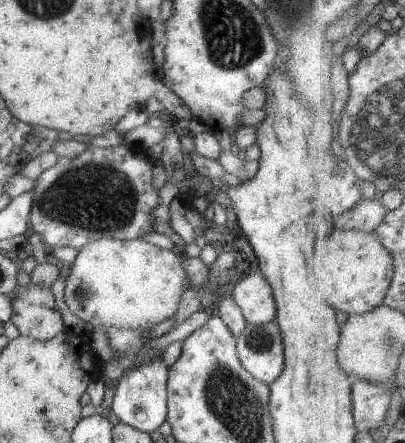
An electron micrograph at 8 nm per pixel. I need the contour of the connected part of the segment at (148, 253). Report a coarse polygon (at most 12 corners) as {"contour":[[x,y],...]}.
{"contour":[[140,238],[77,250],[67,309],[93,328],[174,316],[179,251]]}

